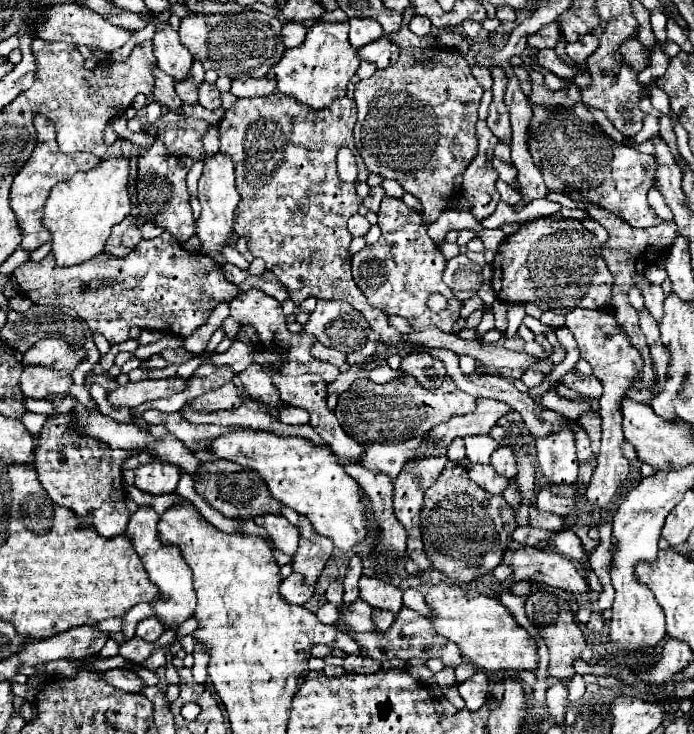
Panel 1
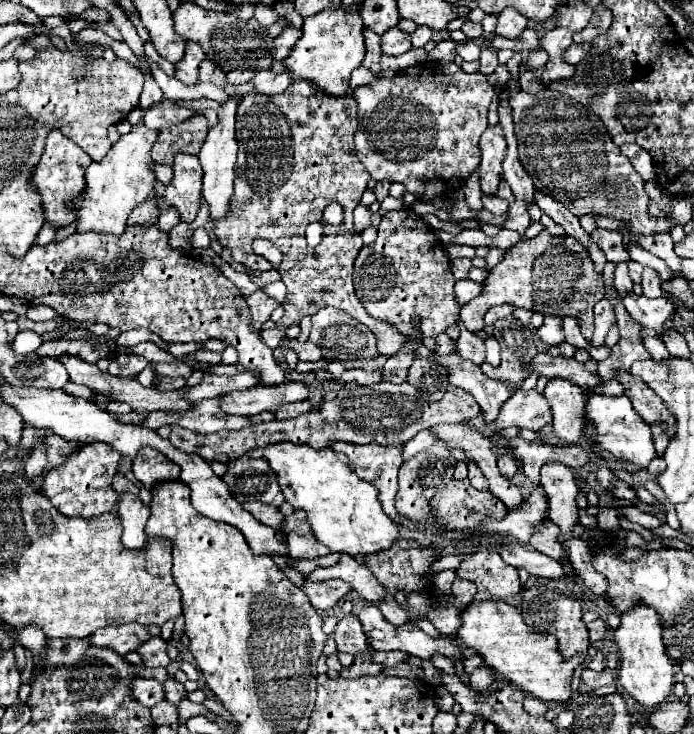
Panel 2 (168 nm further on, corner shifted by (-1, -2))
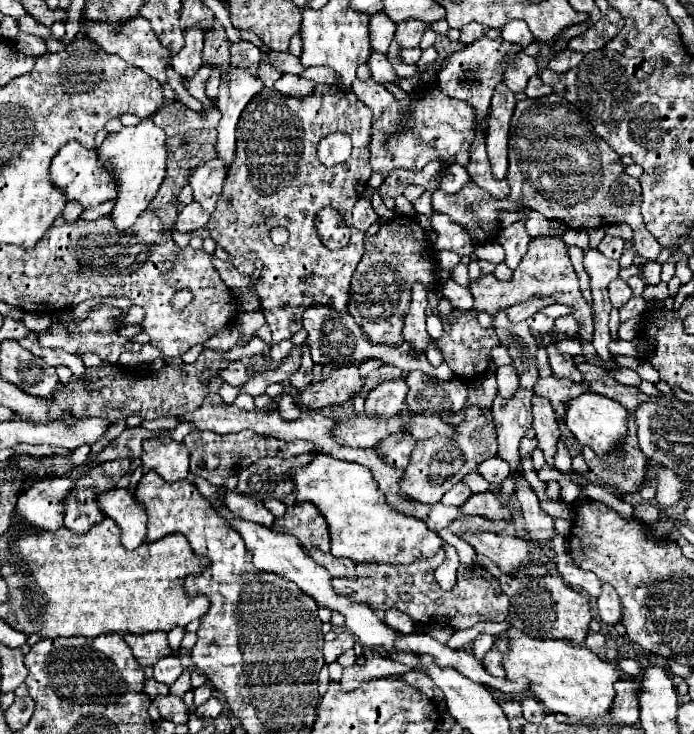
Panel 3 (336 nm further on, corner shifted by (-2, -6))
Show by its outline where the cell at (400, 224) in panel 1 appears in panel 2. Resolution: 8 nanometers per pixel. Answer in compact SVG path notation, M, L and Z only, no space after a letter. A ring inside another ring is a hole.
M393 210L387 212L379 224L379 236L373 244L363 246L357 260L355 260L355 272L353 272L353 284L355 284L355 294L363 308L367 310L369 316L375 320L389 322L401 332L403 336L411 334L411 318L415 314L421 316L421 334L435 338L437 334L445 332L447 326L457 324L459 318L459 308L453 298L453 286L455 278L449 268L449 258L441 244L437 242L431 226L417 216L413 210Z

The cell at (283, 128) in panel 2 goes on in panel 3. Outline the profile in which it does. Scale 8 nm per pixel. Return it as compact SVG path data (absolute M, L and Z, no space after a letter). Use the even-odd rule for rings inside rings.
M316 84L314 94L308 94L308 98L292 98L292 96L284 96L284 94L276 92L276 90L264 88L260 94L256 94L256 98L252 98L252 102L248 102L248 106L244 108L244 114L242 114L240 120L238 120L236 158L234 158L234 162L232 162L232 166L230 166L230 170L228 170L228 176L226 176L226 182L224 182L224 190L222 190L222 194L220 194L220 198L218 198L218 206L216 206L216 210L212 212L212 216L210 216L208 224L206 224L206 228L208 228L210 236L212 236L212 240L214 240L218 246L222 246L230 256L236 258L236 256L242 256L242 254L246 254L246 252L254 252L256 258L262 262L262 270L260 270L256 294L258 294L258 298L260 298L260 304L262 304L262 312L264 312L264 316L266 316L266 322L268 322L270 328L272 328L272 344L278 344L280 340L290 340L290 338L302 328L302 314L304 314L304 310L310 308L310 306L314 306L314 304L330 306L330 308L334 308L334 310L338 310L338 312L342 312L342 314L348 312L350 280L352 280L354 268L356 268L356 264L360 262L362 252L364 252L364 232L360 232L360 230L356 230L354 226L350 226L350 216L352 216L350 212L352 212L352 206L362 198L362 194L364 194L364 190L366 190L366 186L368 186L368 180L370 180L370 162L368 162L368 158L370 158L370 152L368 152L370 122L372 122L372 110L368 110L368 106L364 106L364 104L358 102L358 100L350 100L350 98L348 98L344 92L340 92L336 86L328 86L328 84ZM338 130L340 130L340 132L346 132L346 134L354 134L354 148L352 148L352 154L350 154L350 158L348 158L346 162L328 168L328 166L324 166L324 164L318 160L316 146L318 146L318 142L320 142L324 136L332 134L332 132L338 132ZM326 206L332 206L334 210L338 210L338 212L342 214L342 218L346 220L346 224L350 226L350 232L352 232L350 244L348 244L346 248L338 250L338 252L328 250L328 248L322 244L322 240L320 240L320 236L318 236L318 232L316 232L316 216L318 216L318 210L322 210L322 208L326 208ZM274 224L280 224L280 226L284 226L284 228L290 232L288 242L282 244L282 246L272 244L272 240L268 238L268 230L270 230Z

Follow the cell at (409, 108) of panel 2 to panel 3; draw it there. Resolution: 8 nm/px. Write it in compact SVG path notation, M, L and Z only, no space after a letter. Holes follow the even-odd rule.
M358 80L352 84L352 92L358 96L360 102L364 102L372 112L372 142L370 142L370 164L374 172L380 172L384 178L396 170L422 170L428 162L440 160L446 164L456 162L456 154L466 150L472 150L472 142L476 138L476 132L486 132L488 118L478 118L476 110L464 102L446 96L438 82L432 86L424 86L420 92L412 94L408 114L402 112L400 102L378 82L370 80Z

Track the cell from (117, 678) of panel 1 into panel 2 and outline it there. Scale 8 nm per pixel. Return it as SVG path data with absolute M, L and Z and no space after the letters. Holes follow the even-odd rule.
M135 678L133 682L133 694L135 698L147 706L147 708L153 708L155 704L159 704L161 700L165 700L165 690L163 690L163 684L157 682L157 680L145 680L145 678Z

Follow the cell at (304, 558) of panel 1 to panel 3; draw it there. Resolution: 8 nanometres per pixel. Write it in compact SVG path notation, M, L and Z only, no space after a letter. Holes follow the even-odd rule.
M310 502L290 506L286 516L276 518L272 530L288 532L296 536L306 552L312 548L318 548L322 552L330 550L330 536L328 536L326 522L322 514L310 506Z

